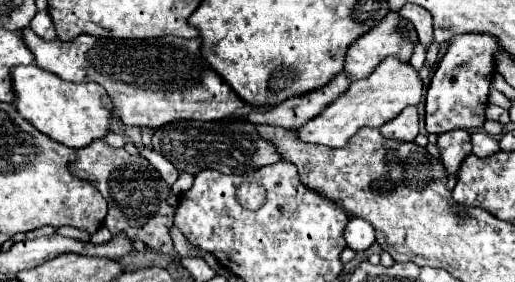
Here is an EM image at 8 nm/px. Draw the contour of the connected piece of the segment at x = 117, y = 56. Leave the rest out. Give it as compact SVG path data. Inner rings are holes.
M31 29L23 31L23 39L31 53L37 59L37 65L41 69L47 69L55 75L59 75L65 81L73 83L99 83L105 87L107 95L111 97L115 105L115 115L125 125L139 125L139 127L151 127L159 129L161 125L167 125L171 121L181 119L199 119L199 121L219 121L227 117L247 117L255 107L245 103L219 75L215 77L211 65L201 55L201 39L181 39L181 37L161 37L151 41L127 41L127 39L115 39L115 43L107 43L99 37L79 35L75 41L59 41L45 43L43 39L35 37Z

